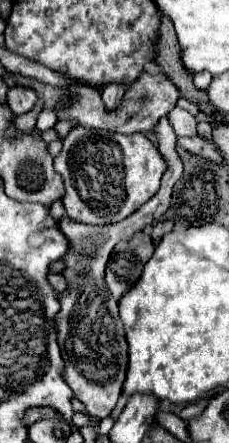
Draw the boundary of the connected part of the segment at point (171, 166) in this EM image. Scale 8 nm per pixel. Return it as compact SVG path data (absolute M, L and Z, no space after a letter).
M162 118L156 128L158 136L158 150L164 156L168 170L162 176L160 190L130 218L124 218L122 222L110 224L110 226L86 226L82 222L72 222L72 218L64 216L58 222L58 228L70 242L70 250L64 254L64 270L62 276L68 282L68 288L58 296L60 300L60 312L56 318L56 330L58 330L58 346L62 350L64 360L64 382L74 390L74 396L86 406L86 412L96 418L106 418L114 410L122 384L126 378L126 366L128 366L128 346L124 338L124 328L118 318L118 302L106 290L104 280L104 268L108 262L108 256L112 248L120 240L128 240L136 230L142 230L146 226L152 226L160 220L160 216L170 206L170 194L176 180L182 176L182 160L176 154L176 136L168 124L168 118Z

